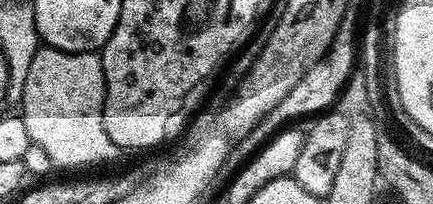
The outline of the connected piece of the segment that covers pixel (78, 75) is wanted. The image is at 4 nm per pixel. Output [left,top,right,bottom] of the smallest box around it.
[21,47,120,169]

